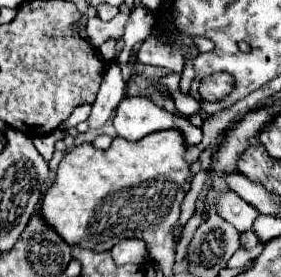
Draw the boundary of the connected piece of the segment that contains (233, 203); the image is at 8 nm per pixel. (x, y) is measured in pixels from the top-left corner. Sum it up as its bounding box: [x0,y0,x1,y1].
[218,192,259,232]

